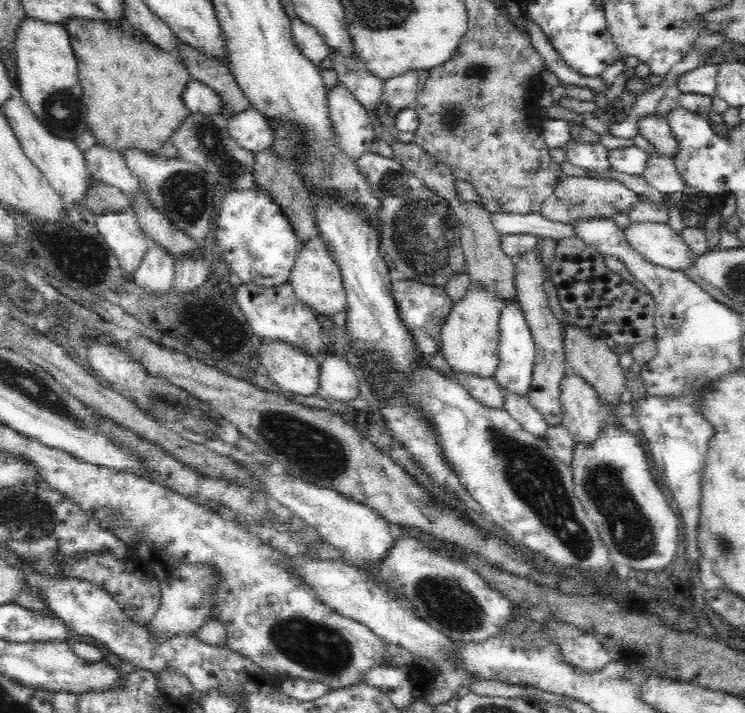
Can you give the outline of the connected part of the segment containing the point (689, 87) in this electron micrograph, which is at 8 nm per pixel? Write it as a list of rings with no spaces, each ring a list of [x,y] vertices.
[[[702,64],[686,74],[682,74],[676,80],[676,88],[682,94],[704,94],[704,96],[716,96],[716,78],[718,78],[718,66],[716,64]]]

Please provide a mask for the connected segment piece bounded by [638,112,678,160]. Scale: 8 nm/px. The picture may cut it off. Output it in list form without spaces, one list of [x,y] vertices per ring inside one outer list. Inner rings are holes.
[[[658,112],[648,118],[642,118],[638,122],[638,132],[642,138],[648,138],[648,142],[656,148],[658,154],[664,154],[666,158],[674,160],[674,156],[678,152],[678,142],[674,138],[666,118],[662,118]]]

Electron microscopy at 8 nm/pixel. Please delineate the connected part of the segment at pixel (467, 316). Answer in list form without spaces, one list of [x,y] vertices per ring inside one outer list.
[[[470,286],[466,296],[456,302],[442,328],[442,352],[452,372],[462,374],[464,378],[494,378],[500,364],[500,312],[502,302],[496,302],[490,294],[486,294],[486,290],[478,290],[478,286]]]

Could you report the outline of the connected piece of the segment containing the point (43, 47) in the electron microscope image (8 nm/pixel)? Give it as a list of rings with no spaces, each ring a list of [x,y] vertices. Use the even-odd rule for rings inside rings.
[[[26,18],[16,34],[16,68],[20,80],[18,94],[28,102],[28,108],[50,134],[62,140],[74,140],[88,130],[88,112],[82,102],[84,90],[78,78],[78,60],[68,28]]]

